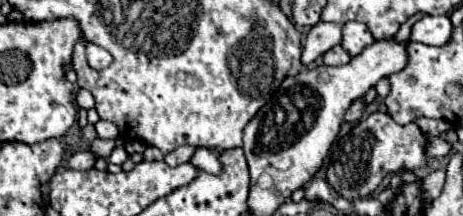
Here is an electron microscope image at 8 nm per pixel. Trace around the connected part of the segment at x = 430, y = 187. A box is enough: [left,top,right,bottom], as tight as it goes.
[420,171,446,197]

